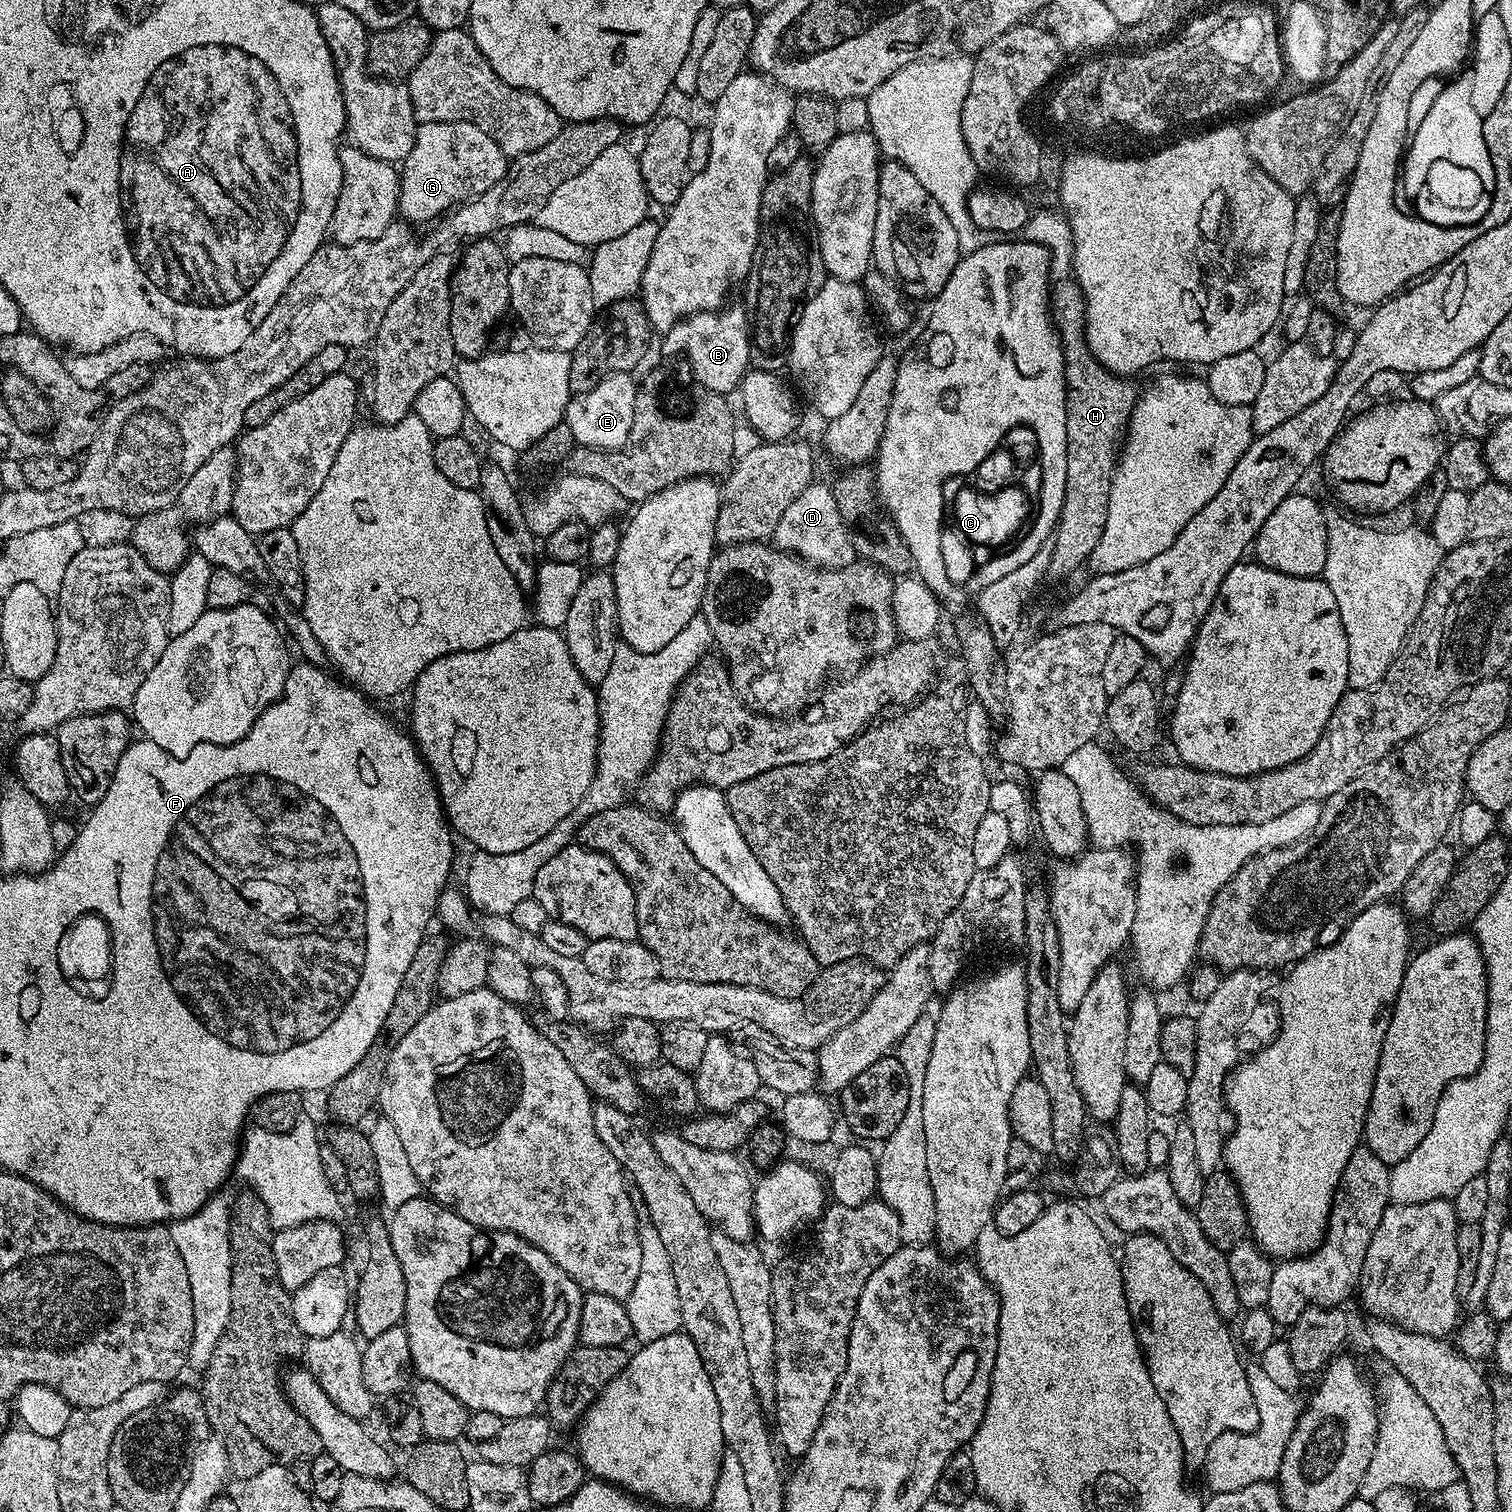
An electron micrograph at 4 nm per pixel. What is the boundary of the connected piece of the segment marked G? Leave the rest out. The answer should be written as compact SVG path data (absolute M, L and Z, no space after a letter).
M469 120L420 124L416 129L414 146L398 172L399 215L412 226L424 224L427 220L439 221L459 204L465 204L478 194L486 194L486 190L490 190L490 186L508 175L509 171L509 157L505 156L498 142Z

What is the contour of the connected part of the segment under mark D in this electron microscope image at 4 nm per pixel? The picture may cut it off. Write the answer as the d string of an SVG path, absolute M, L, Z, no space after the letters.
M827 483L808 484L806 490L802 490L802 494L798 494L798 498L794 498L794 502L790 502L790 506L782 513L770 540L781 552L790 552L818 568L845 568L858 560L852 536L848 533L848 527L838 510L838 502L834 502L834 494Z

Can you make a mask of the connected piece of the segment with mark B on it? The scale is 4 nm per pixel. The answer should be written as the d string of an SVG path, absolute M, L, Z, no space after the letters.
M725 306L714 312L695 312L663 333L665 357L688 361L696 380L706 390L735 393L750 369L750 316L740 308Z

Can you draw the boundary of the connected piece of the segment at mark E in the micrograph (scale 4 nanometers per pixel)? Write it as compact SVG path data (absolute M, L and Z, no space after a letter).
M619 372L613 376L608 376L594 390L582 392L571 397L566 406L563 423L567 426L570 435L576 439L577 445L586 448L607 448L615 450L624 447L624 443L630 438L630 430L634 426L634 398L636 397L637 381L632 381L633 377L626 372Z

